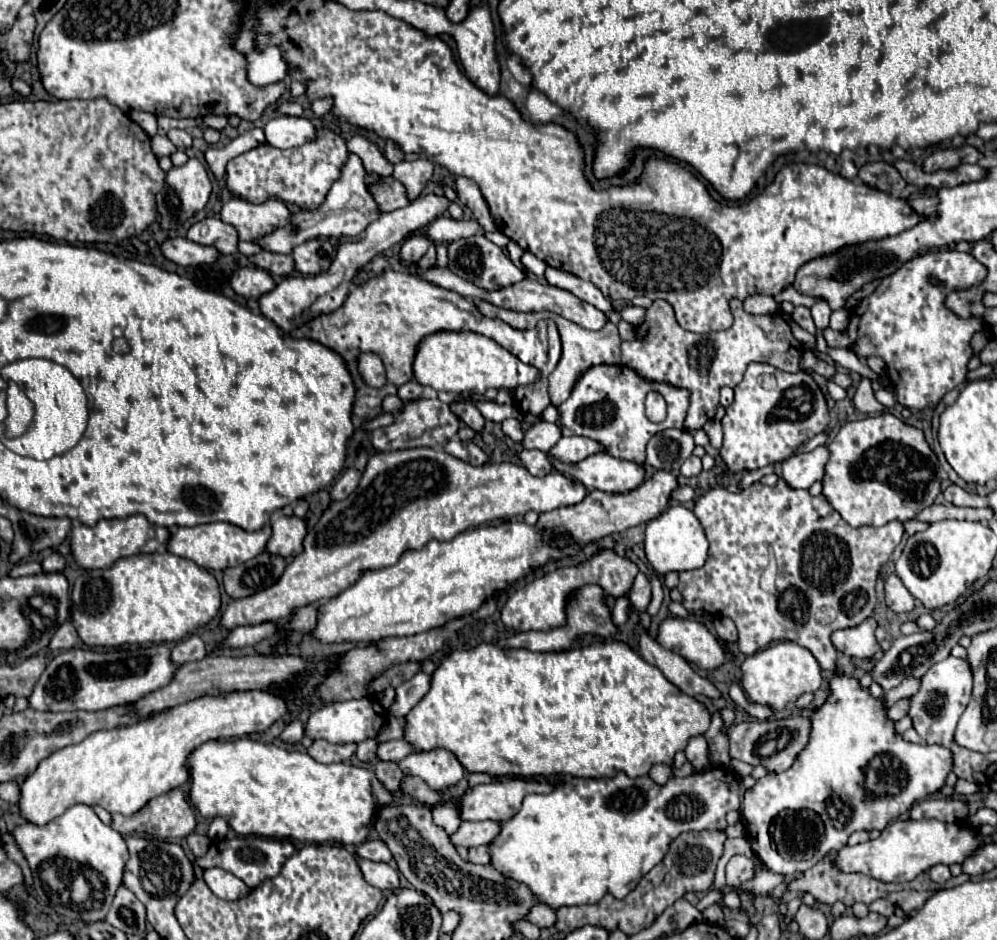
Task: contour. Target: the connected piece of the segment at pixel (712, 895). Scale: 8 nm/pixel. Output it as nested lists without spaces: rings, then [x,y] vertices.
[[[725,886],[725,888],[722,891],[716,890],[715,888],[711,889],[708,894],[699,900],[697,904],[697,909],[700,911],[705,910],[707,906],[711,906],[713,902],[722,902],[724,896],[732,891],[737,891],[733,887]]]

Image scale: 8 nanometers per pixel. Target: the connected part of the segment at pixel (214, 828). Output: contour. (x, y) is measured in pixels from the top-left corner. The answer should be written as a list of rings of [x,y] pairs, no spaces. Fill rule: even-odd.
[[[217,816],[217,818],[213,818],[213,820],[211,820],[211,826],[209,826],[209,838],[211,838],[213,842],[215,842],[215,840],[219,840],[219,838],[225,838],[227,830],[229,830],[227,820],[225,820],[225,818],[221,818],[221,816]]]

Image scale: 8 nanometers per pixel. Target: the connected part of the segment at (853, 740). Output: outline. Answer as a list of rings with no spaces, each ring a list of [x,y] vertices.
[[[835,676],[831,680],[831,694],[827,698],[827,702],[813,714],[813,730],[811,730],[811,742],[807,744],[807,748],[799,754],[799,758],[793,762],[793,766],[781,774],[767,774],[765,778],[757,780],[757,784],[745,792],[745,798],[743,798],[743,806],[741,806],[741,812],[743,812],[743,818],[747,820],[747,840],[751,842],[751,848],[753,852],[763,860],[763,864],[771,870],[771,872],[777,872],[777,874],[785,874],[789,878],[793,878],[795,874],[801,874],[805,870],[809,870],[811,866],[815,866],[815,862],[819,862],[821,858],[825,858],[829,852],[837,852],[841,850],[843,846],[847,846],[847,838],[853,834],[853,832],[859,832],[859,830],[883,830],[889,822],[897,820],[899,814],[907,812],[913,802],[917,800],[925,800],[929,796],[933,796],[935,792],[939,792],[945,784],[947,784],[947,776],[953,772],[953,752],[941,744],[911,744],[911,742],[905,742],[901,736],[895,734],[893,730],[893,722],[885,718],[885,708],[881,704],[881,700],[877,698],[871,698],[867,690],[861,690],[859,688],[859,682],[855,678],[845,678],[845,676]]]

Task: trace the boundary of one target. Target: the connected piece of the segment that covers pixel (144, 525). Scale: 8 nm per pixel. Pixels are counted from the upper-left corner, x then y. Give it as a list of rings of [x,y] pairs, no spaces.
[[[133,514],[129,518],[111,518],[111,520],[99,520],[97,526],[85,526],[75,524],[71,528],[69,544],[75,562],[81,568],[97,570],[97,568],[111,568],[119,558],[135,556],[135,554],[149,554],[149,552],[161,552],[167,548],[169,530],[155,526],[147,522],[143,514]]]

